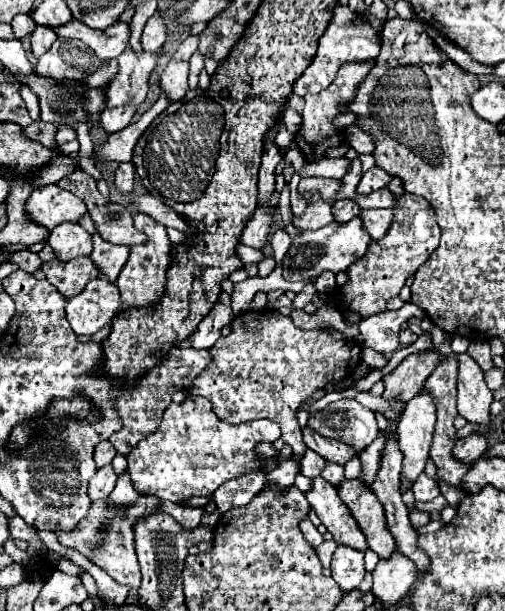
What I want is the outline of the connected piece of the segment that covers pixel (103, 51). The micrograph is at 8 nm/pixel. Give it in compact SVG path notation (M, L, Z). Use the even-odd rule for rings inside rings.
M71 20L63 26L53 28L57 38L75 38L75 40L83 40L101 60L111 60L117 58L127 42L129 42L129 26L127 24L113 24L105 30L93 30L89 26L83 26L77 20Z

